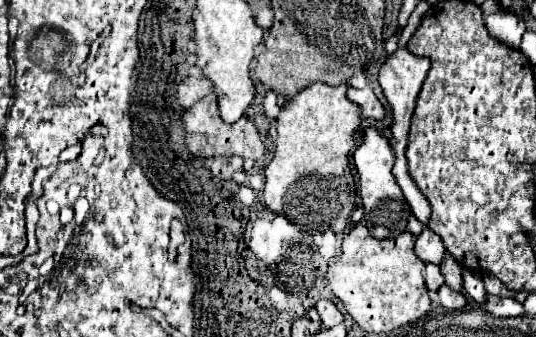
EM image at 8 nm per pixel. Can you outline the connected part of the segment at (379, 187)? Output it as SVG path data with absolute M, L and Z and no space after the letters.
M374 126L364 130L362 144L354 150L354 166L360 176L360 198L364 204L364 220L374 238L392 238L406 230L406 222L410 216L410 206L406 204L402 190L396 184L396 178L392 176L392 164L394 164L394 152L388 144L388 140L378 134Z

